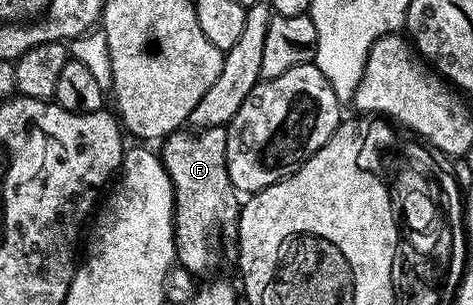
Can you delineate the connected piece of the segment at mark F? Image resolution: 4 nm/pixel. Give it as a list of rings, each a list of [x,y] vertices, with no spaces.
[[[227,129],[172,132],[162,141],[161,159],[175,195],[175,258],[178,267],[189,270],[196,278],[206,277],[214,273],[211,271],[219,264],[219,252],[211,248],[215,228],[223,240],[234,241],[239,234],[241,196],[235,191],[227,169]]]

